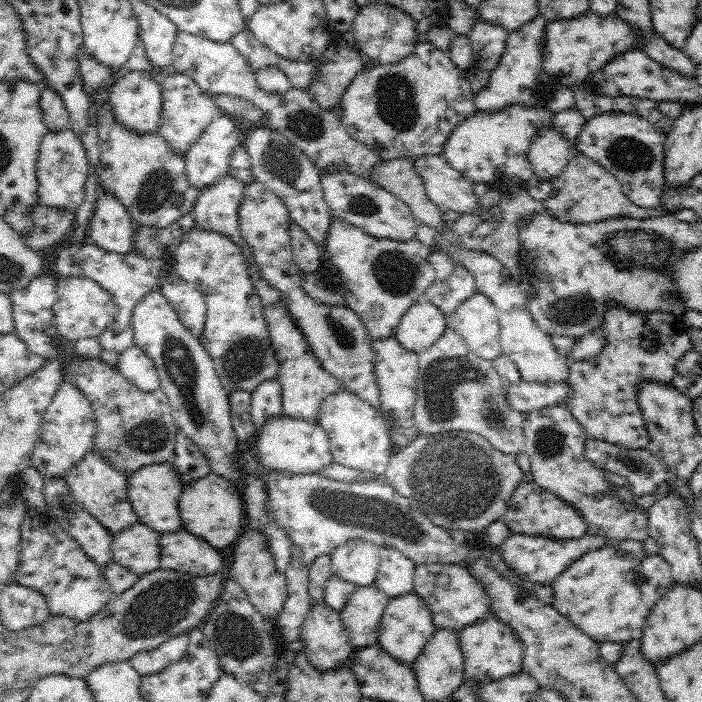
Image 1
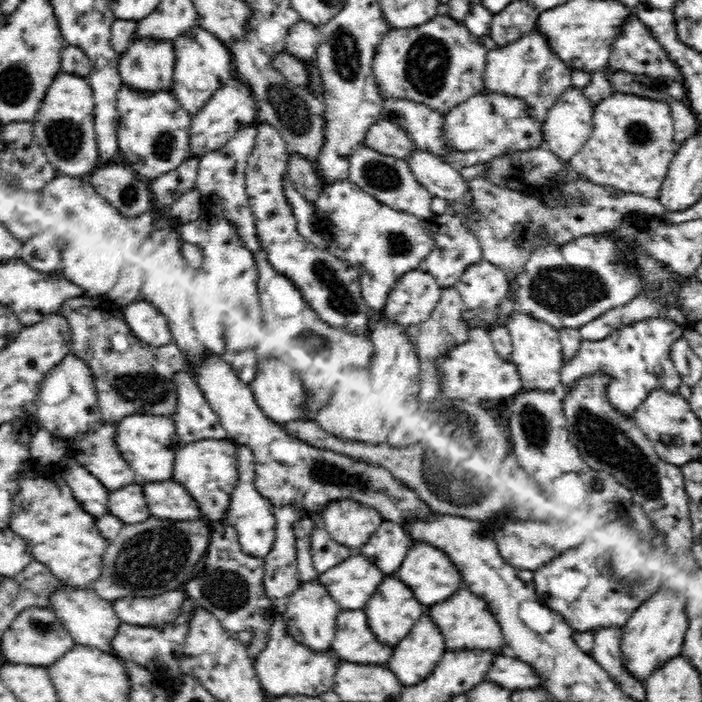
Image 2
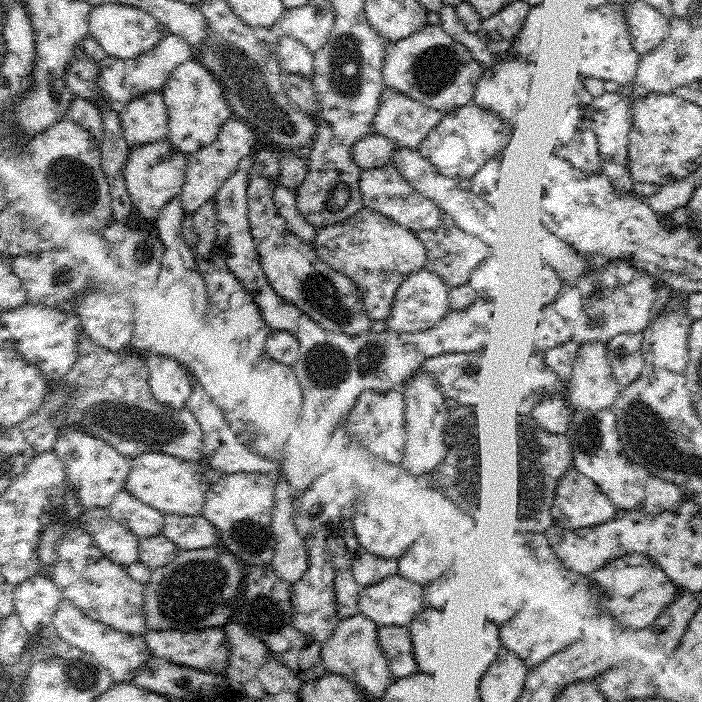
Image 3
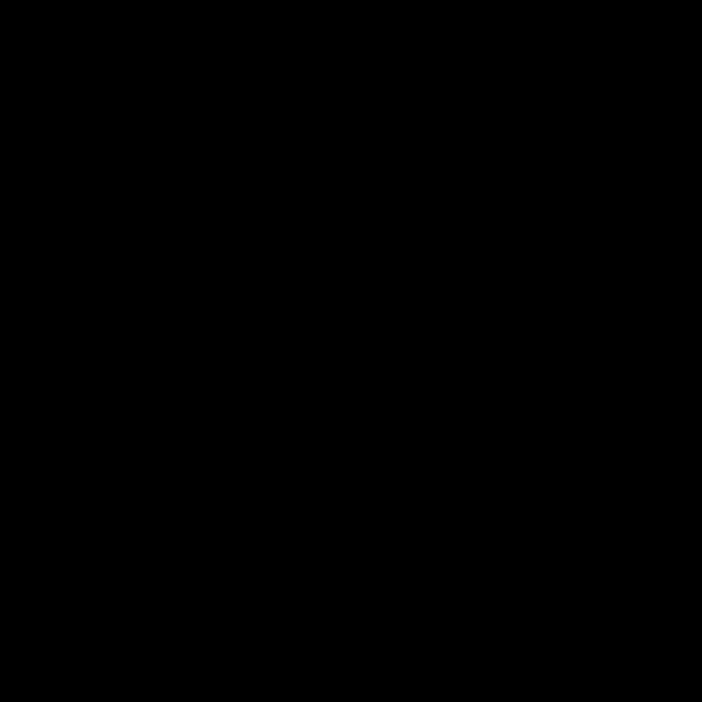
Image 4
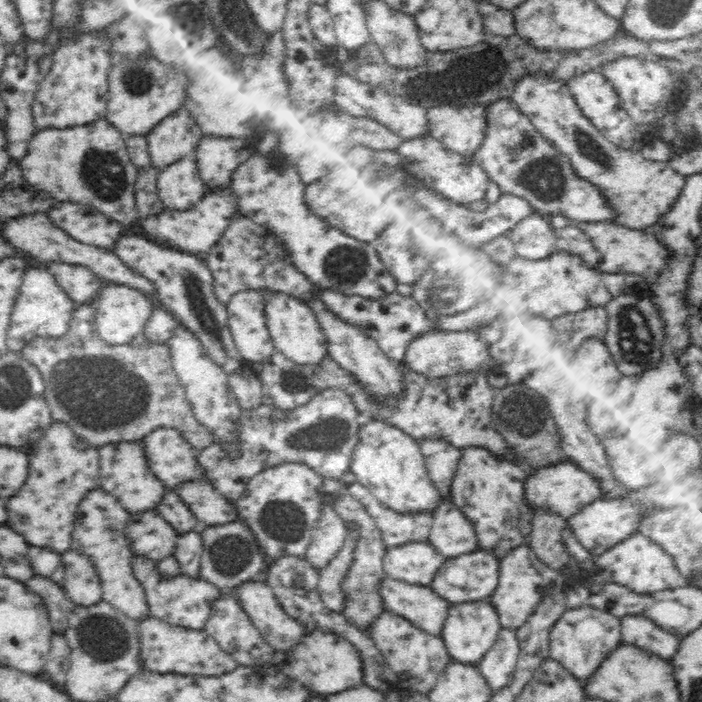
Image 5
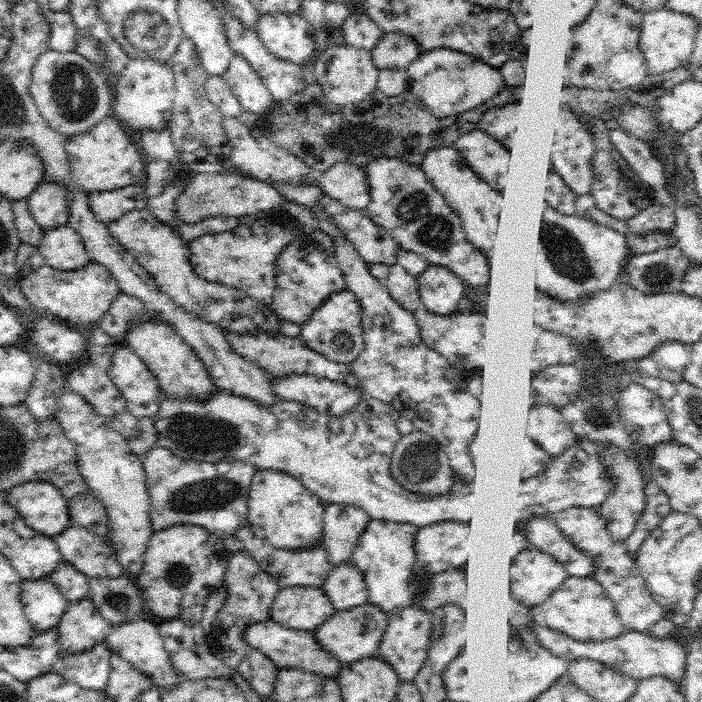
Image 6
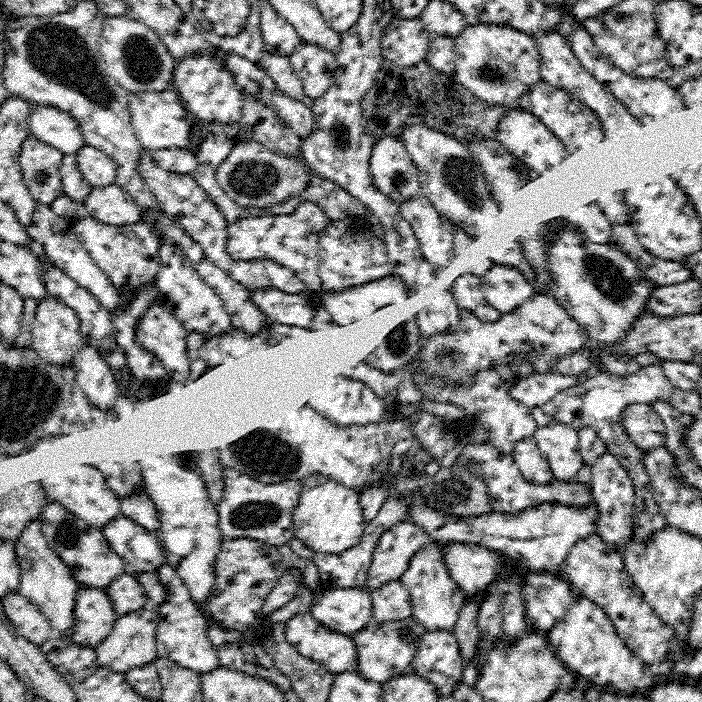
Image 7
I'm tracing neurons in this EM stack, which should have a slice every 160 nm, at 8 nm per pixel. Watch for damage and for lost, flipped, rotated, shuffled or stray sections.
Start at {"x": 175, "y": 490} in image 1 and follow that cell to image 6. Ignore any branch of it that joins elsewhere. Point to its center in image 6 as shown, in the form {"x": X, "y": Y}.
{"x": 45, "y": 510}

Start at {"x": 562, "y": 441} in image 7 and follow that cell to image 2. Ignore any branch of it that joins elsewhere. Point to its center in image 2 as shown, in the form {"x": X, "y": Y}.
{"x": 537, "y": 352}

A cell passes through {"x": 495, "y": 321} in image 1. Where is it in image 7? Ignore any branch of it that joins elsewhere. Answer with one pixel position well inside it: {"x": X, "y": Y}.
{"x": 506, "y": 288}

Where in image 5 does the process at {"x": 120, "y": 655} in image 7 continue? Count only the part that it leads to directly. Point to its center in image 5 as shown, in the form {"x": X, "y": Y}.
{"x": 189, "y": 553}

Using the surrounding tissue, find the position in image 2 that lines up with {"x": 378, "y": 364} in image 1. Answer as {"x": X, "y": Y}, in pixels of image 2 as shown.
{"x": 374, "y": 327}

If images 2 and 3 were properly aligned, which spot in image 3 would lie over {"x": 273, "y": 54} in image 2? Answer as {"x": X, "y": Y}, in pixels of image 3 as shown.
{"x": 269, "y": 77}

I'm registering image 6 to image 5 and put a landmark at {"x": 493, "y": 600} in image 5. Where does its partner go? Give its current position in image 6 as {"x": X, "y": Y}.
{"x": 391, "y": 647}

